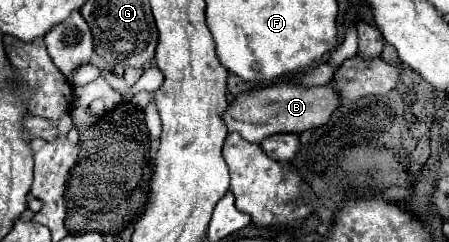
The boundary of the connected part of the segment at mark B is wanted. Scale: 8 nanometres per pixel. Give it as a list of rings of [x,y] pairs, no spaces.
[[[278,83],[272,87],[262,87],[262,89],[238,95],[222,113],[222,121],[228,127],[228,133],[238,132],[247,141],[260,143],[270,135],[302,133],[306,129],[320,127],[330,119],[332,111],[338,105],[340,105],[340,99],[332,85],[308,89],[294,83]]]

